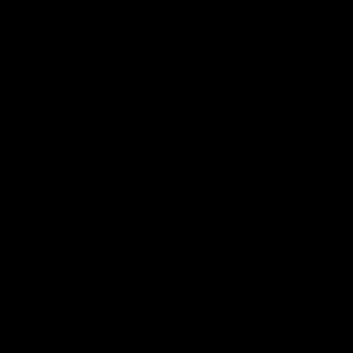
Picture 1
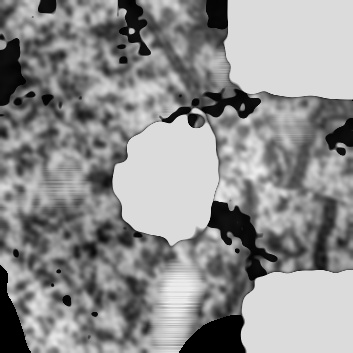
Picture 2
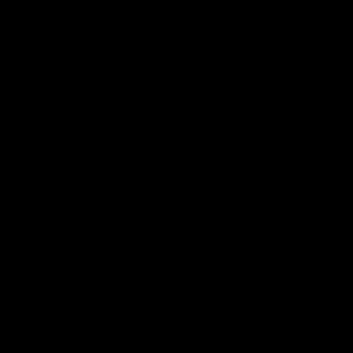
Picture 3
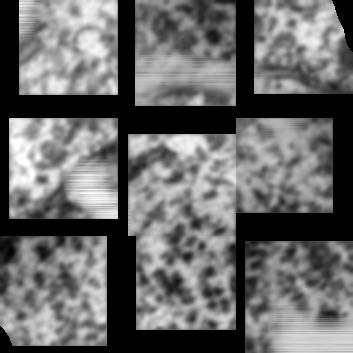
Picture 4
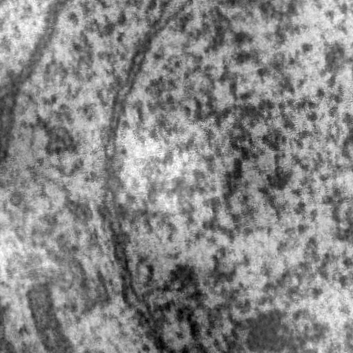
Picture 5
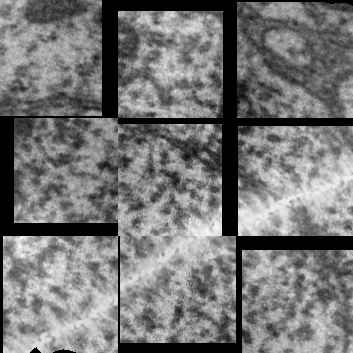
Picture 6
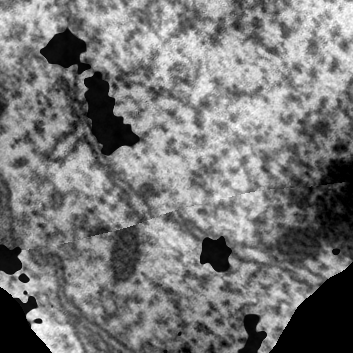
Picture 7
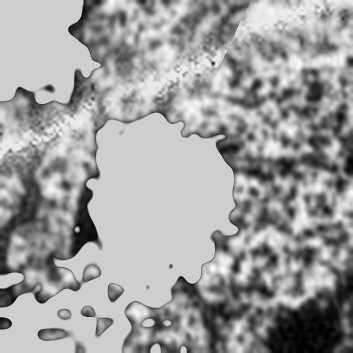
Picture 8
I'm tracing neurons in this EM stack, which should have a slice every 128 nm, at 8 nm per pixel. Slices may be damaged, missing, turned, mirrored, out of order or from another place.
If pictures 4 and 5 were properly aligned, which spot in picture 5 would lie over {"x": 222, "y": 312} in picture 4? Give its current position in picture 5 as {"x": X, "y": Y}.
{"x": 306, "y": 208}

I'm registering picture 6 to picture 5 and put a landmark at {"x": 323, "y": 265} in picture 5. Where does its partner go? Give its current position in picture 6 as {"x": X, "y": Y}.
{"x": 21, "y": 279}

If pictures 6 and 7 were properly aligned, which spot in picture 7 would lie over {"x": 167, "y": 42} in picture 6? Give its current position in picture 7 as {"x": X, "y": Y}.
{"x": 84, "y": 255}

